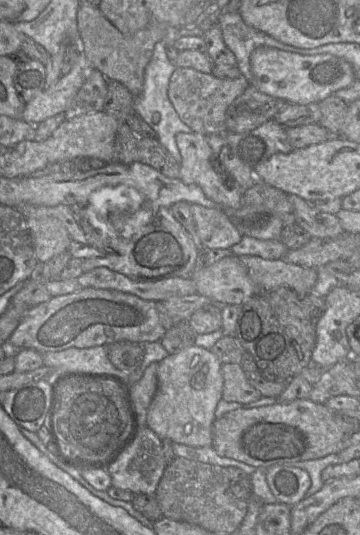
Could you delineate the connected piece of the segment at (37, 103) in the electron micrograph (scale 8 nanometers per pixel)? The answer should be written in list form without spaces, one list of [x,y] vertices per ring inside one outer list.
[[[79,53],[66,76],[61,76],[53,86],[25,104],[21,119],[37,125],[49,117],[64,113],[93,69],[84,53]]]

